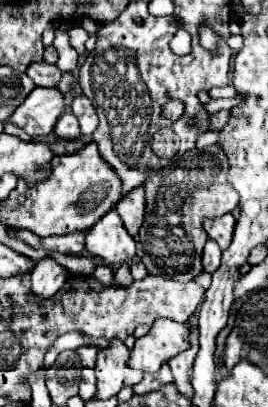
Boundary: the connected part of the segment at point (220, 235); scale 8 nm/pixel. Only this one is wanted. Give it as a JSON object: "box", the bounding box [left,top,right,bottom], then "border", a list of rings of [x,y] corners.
{"box":[203,214,235,250],"border":[[[229,214],[221,216],[221,218],[205,218],[203,226],[205,226],[205,232],[209,234],[209,238],[213,238],[221,246],[221,250],[225,250],[233,236],[235,218]]]}

